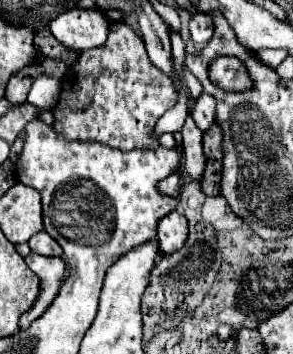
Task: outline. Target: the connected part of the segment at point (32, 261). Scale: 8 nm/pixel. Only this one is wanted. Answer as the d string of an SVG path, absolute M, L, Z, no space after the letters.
M30 253L26 257L26 265L40 277L42 289L44 289L44 297L38 297L34 307L20 317L20 331L28 329L30 323L38 315L42 315L46 311L46 307L56 297L56 293L60 289L60 281L62 281L64 271L66 271L66 265L64 265L64 261L60 257L44 257L44 255L38 255L38 253Z

